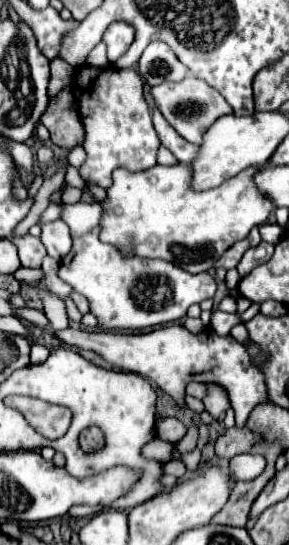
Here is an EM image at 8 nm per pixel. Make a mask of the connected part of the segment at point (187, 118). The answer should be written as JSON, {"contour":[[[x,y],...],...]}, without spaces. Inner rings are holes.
{"contour":[[[186,77],[184,81],[178,83],[160,83],[156,87],[152,87],[152,97],[156,101],[156,105],[160,107],[162,115],[166,117],[166,121],[190,143],[200,145],[202,143],[202,133],[222,115],[232,113],[232,107],[228,105],[228,101],[210,85],[206,85],[206,81],[200,81],[196,77]]]}

